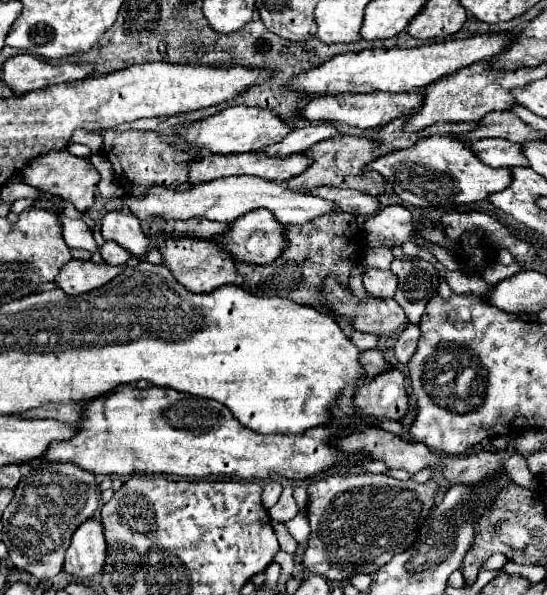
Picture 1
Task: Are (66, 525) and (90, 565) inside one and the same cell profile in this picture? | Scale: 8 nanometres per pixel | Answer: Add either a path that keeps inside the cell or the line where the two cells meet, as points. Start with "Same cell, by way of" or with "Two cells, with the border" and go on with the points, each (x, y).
Two cells, with the border (63, 570), (65, 554), (70, 546), (74, 531), (84, 521), (96, 517)

